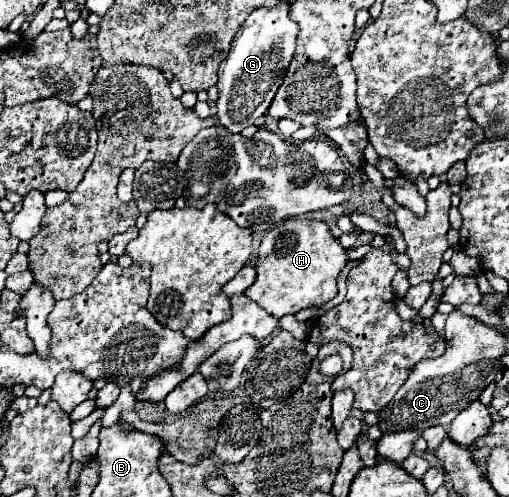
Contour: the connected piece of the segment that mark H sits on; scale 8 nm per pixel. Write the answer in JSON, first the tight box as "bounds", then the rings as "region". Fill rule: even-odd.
{"bounds":[244,219,348,319],"region":[[[288,219],[270,229],[258,249],[256,281],[244,291],[266,313],[276,319],[298,313],[306,307],[318,307],[338,295],[336,279],[346,267],[348,257],[338,239],[332,237],[326,223],[308,219]]]}

